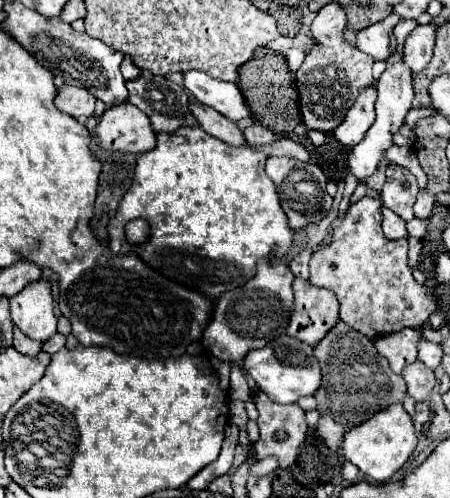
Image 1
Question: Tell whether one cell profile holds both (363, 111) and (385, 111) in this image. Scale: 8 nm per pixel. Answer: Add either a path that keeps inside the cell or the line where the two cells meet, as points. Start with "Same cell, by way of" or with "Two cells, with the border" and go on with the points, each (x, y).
Two cells, with the border (351, 149), (364, 139), (366, 132), (368, 132), (368, 130), (372, 127), (372, 124), (375, 122), (375, 103), (377, 100), (377, 88), (375, 83)

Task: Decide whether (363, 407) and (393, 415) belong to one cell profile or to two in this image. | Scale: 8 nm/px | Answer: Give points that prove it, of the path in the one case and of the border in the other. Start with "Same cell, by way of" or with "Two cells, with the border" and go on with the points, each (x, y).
Two cells, with the border (340, 453), (344, 436), (352, 428), (360, 426), (360, 424), (372, 418), (374, 414), (379, 414), (388, 406), (402, 403)

